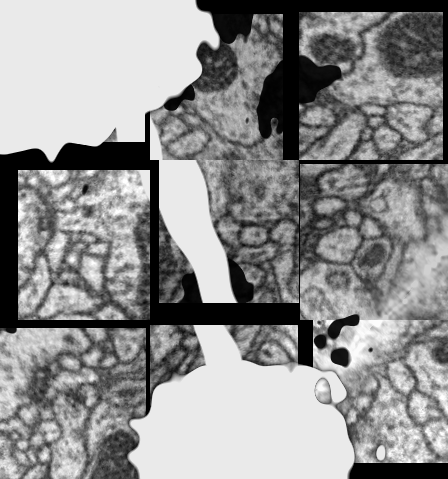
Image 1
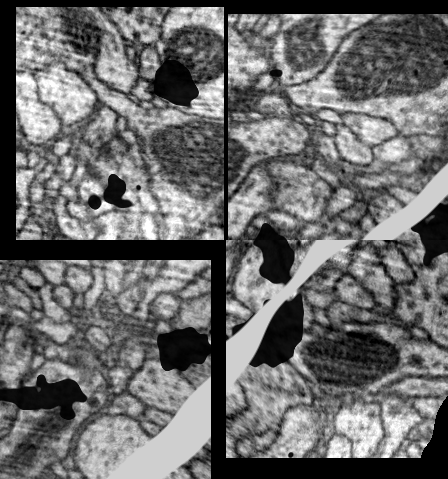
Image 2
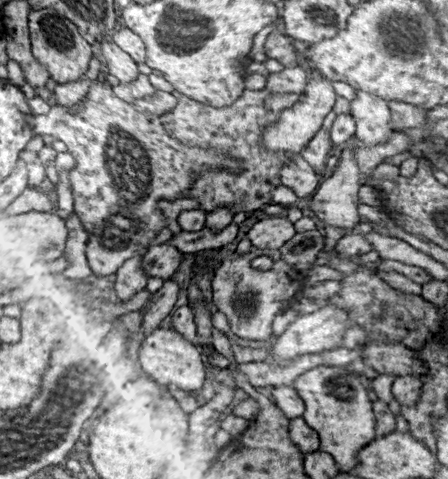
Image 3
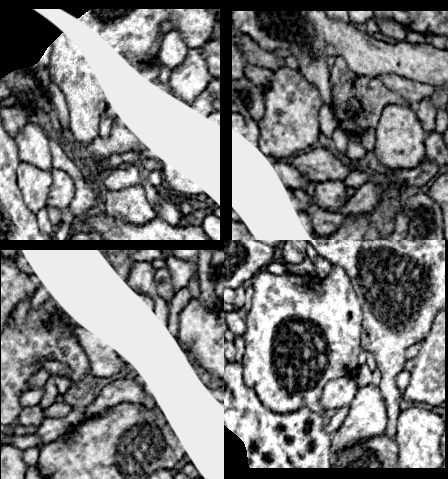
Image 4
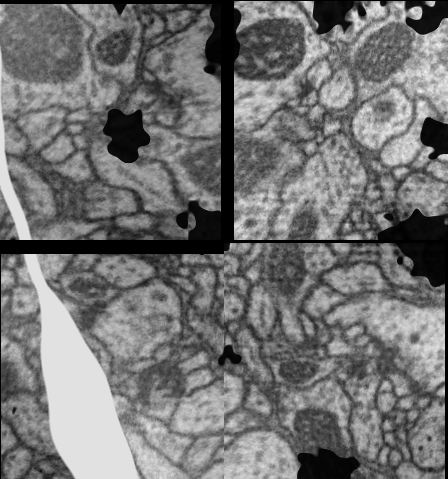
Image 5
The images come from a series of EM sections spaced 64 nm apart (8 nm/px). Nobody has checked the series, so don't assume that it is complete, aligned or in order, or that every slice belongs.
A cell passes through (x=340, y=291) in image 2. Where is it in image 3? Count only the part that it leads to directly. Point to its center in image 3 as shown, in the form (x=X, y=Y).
(x=351, y=245)

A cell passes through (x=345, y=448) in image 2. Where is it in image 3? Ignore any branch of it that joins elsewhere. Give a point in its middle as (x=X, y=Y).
(x=290, y=404)

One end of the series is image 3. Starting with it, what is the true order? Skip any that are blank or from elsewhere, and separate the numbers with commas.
3, 1, 5, 4, 2

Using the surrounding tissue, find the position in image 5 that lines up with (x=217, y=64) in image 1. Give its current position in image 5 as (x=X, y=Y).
(x=259, y=51)

